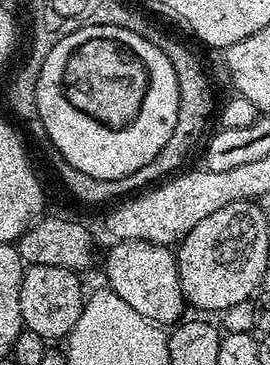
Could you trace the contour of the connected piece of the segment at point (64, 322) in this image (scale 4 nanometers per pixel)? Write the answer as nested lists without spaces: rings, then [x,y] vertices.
[[[31,264],[22,273],[20,282],[20,314],[25,328],[40,334],[48,342],[69,337],[82,313],[84,292],[73,268]]]

